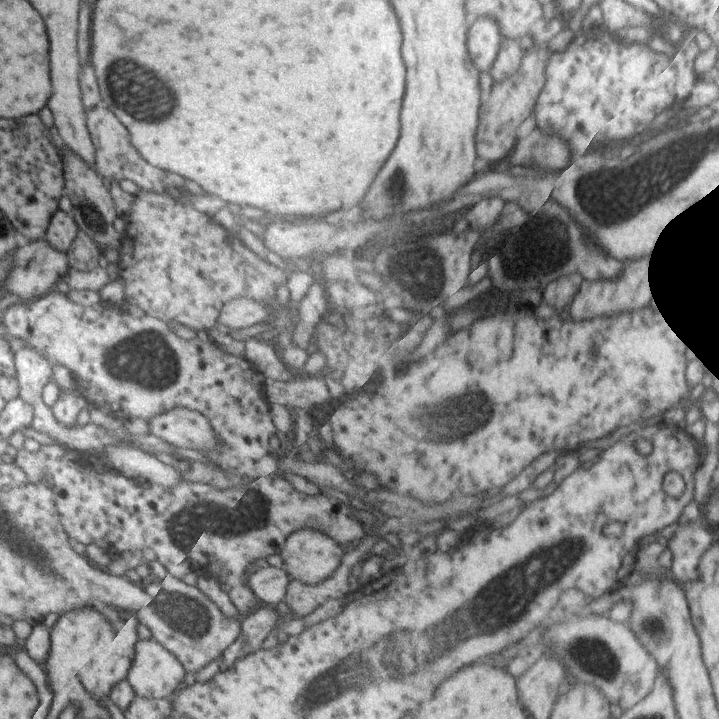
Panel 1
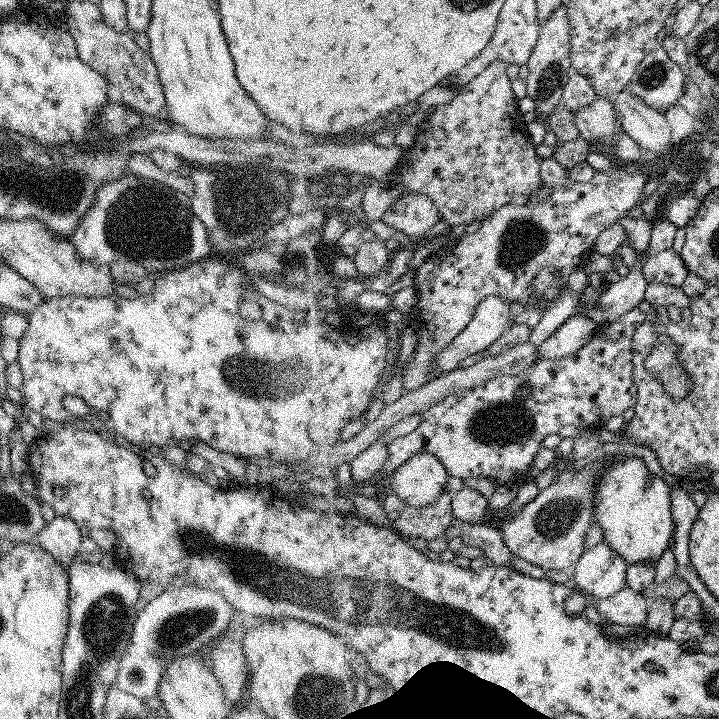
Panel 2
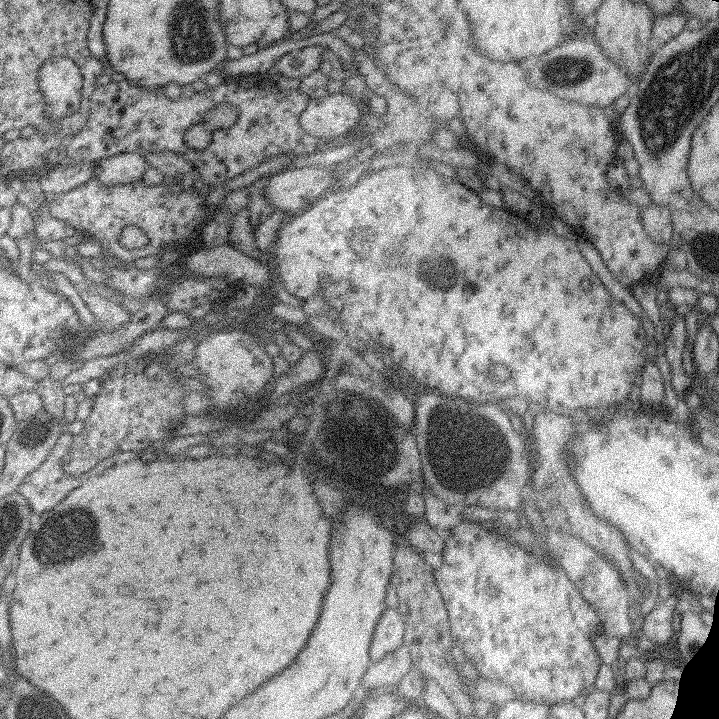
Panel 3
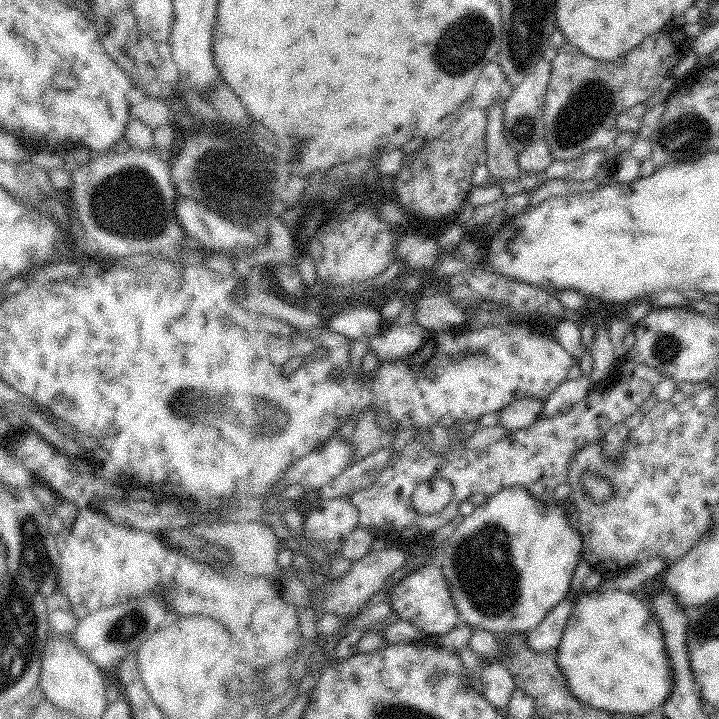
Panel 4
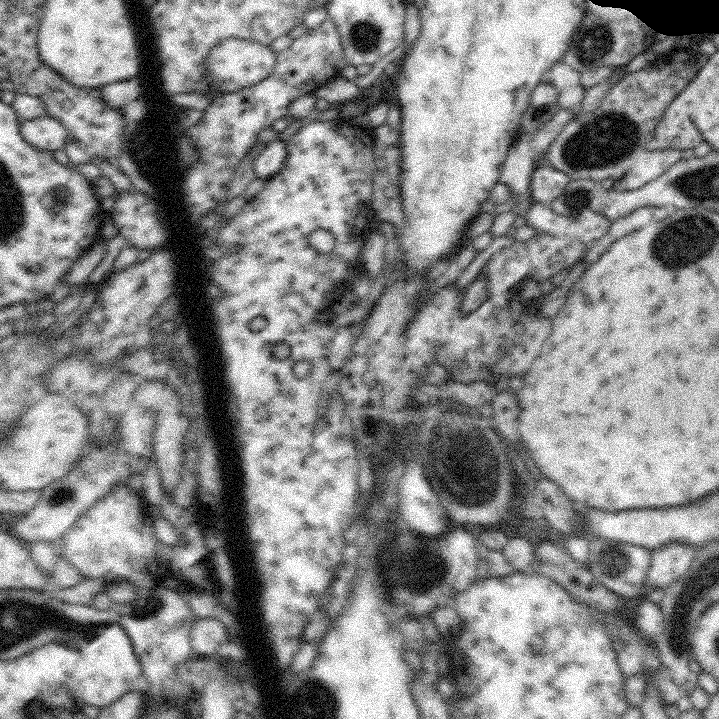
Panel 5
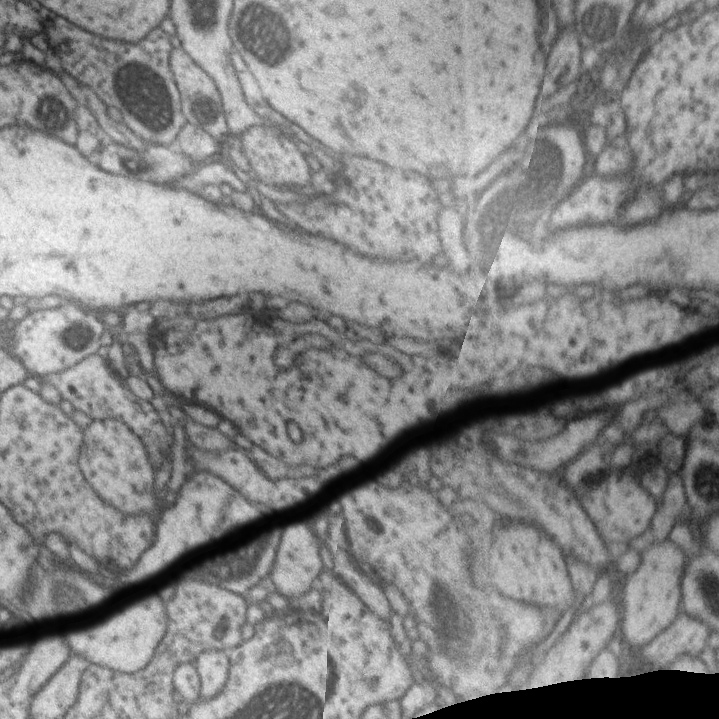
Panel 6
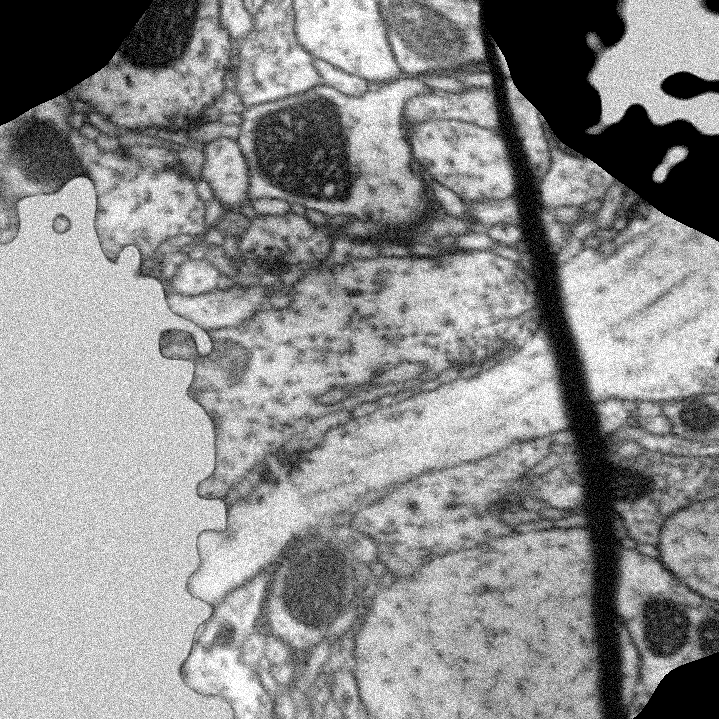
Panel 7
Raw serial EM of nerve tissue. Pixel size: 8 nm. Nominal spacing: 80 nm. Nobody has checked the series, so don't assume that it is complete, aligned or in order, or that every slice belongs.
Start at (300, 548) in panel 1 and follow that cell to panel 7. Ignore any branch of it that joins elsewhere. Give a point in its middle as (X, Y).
(199, 276)

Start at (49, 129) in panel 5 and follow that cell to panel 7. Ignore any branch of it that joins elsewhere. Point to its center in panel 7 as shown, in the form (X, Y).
(238, 21)

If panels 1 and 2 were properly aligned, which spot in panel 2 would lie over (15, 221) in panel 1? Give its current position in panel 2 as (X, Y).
(625, 83)

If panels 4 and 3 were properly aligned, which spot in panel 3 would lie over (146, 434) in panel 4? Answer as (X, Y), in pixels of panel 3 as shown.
(480, 257)

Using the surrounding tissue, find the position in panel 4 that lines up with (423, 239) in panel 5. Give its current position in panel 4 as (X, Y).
(463, 263)

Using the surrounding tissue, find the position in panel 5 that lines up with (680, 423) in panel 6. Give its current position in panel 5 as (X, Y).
(224, 581)

